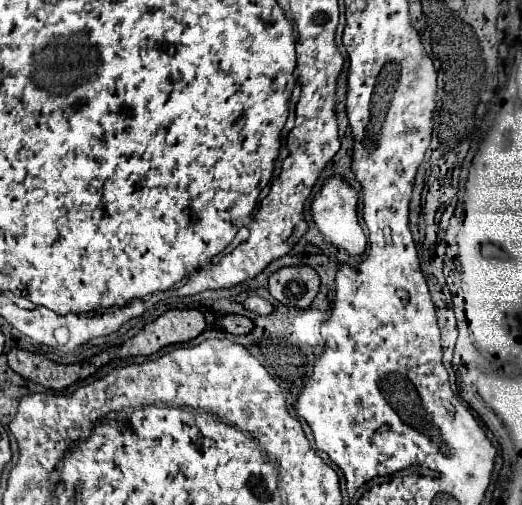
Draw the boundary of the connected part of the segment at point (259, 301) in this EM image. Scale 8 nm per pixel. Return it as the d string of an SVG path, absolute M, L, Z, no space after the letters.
M254 295L254 297L248 297L244 301L244 309L252 311L252 313L258 313L258 315L268 315L272 311L272 303Z

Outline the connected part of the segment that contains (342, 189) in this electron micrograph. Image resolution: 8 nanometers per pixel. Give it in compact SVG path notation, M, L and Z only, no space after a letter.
M332 173L326 183L320 187L318 195L312 201L312 219L320 231L320 235L330 241L336 249L346 251L350 257L362 255L366 251L366 235L358 223L358 193L346 183L338 173Z

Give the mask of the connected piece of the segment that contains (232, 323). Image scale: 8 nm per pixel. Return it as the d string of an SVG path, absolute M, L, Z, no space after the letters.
M224 315L216 321L216 325L232 335L248 335L248 331L254 329L254 323L244 315Z

